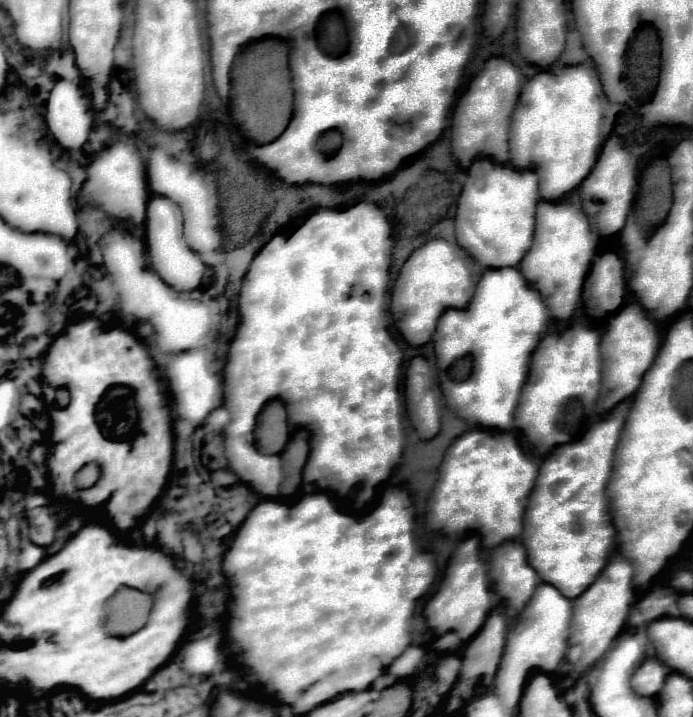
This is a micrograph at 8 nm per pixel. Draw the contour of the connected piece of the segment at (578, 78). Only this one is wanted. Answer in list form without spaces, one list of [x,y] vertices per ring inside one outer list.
[[[591,65],[541,71],[529,79],[513,111],[509,131],[509,163],[517,171],[537,169],[539,195],[545,201],[563,201],[573,193],[597,163],[603,143],[605,99]]]

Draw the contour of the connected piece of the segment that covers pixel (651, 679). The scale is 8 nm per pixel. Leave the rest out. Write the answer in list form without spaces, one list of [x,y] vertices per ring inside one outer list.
[[[655,657],[653,659],[647,659],[631,677],[631,687],[637,695],[643,695],[643,697],[655,697],[667,675],[669,675],[669,667],[665,667],[663,663],[659,663]]]

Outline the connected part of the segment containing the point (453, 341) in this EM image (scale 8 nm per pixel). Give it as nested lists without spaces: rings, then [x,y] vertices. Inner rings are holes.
[[[487,269],[477,283],[475,295],[467,309],[445,311],[433,335],[435,357],[439,363],[441,389],[447,407],[471,427],[487,431],[511,431],[513,413],[521,387],[529,377],[529,359],[537,343],[545,337],[549,325],[549,311],[545,301],[533,291],[519,269]],[[473,357],[473,369],[467,379],[453,381],[447,369],[453,361]]]

